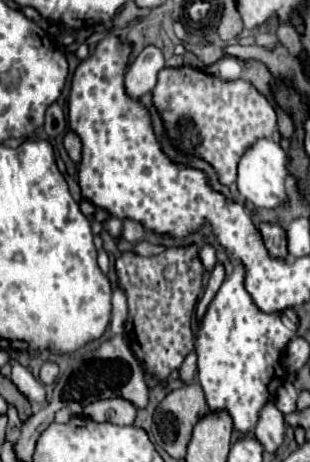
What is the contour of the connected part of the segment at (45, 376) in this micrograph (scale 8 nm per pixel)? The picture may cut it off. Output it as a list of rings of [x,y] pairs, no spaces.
[[[50,362],[42,364],[42,368],[40,368],[40,382],[42,384],[54,384],[56,376],[58,376],[58,366],[56,364],[50,364]]]

